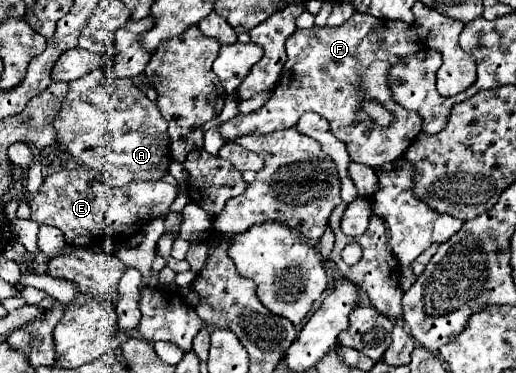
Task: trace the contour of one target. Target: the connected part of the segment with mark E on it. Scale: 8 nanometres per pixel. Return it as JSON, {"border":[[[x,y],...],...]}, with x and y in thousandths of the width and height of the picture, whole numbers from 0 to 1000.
{"border":[[[141,453],[95,469],[56,539],[56,555],[60,587],[76,603],[118,614],[130,657],[184,668],[207,651],[246,651],[246,641],[277,619],[281,598],[322,574],[341,525],[343,504],[320,485],[266,485],[242,501],[215,501],[184,453]]]}

